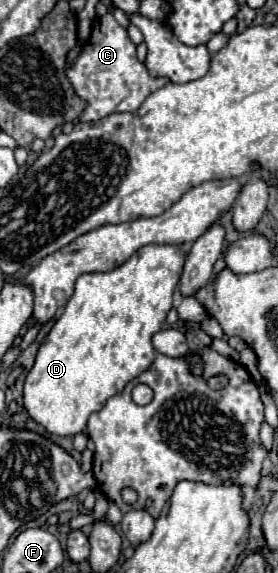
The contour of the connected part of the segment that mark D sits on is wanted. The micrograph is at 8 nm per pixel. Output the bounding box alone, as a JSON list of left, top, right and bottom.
[24,244,186,436]

